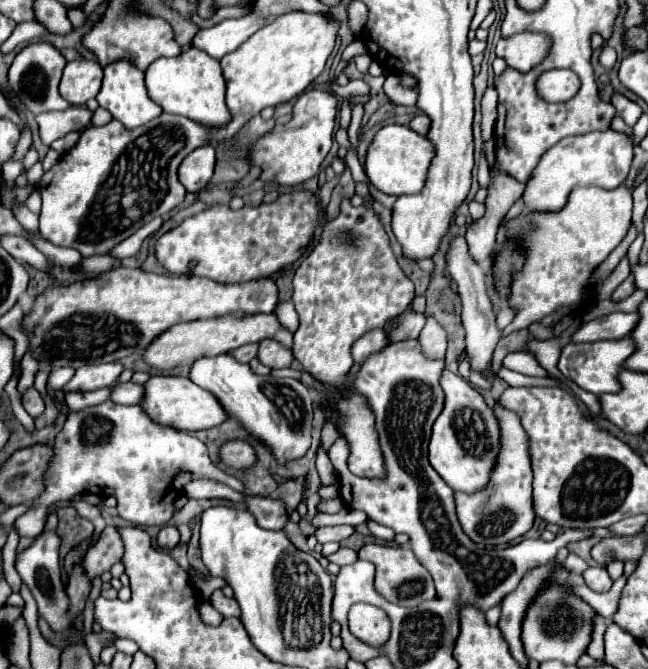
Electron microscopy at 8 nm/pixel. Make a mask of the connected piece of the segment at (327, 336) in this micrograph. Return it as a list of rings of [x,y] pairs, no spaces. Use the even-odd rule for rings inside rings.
[[[349,198],[341,204],[341,214],[327,222],[321,234],[319,244],[313,248],[313,252],[301,262],[301,266],[295,272],[293,278],[295,284],[295,308],[299,312],[299,330],[295,332],[295,346],[293,356],[303,364],[307,372],[311,372],[317,380],[341,384],[345,380],[345,374],[353,366],[351,358],[351,344],[363,336],[371,328],[383,328],[387,318],[399,316],[413,298],[413,282],[405,276],[405,272],[399,268],[391,248],[387,234],[379,222],[379,216],[373,210],[367,210],[363,206],[353,208],[349,204]],[[343,230],[351,232],[351,236],[357,240],[353,244],[343,246],[335,234],[343,234]]]

